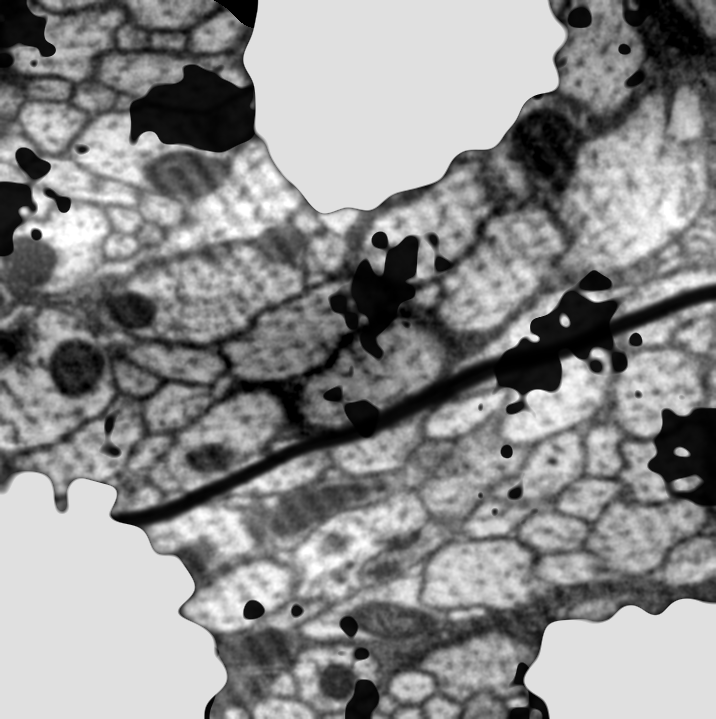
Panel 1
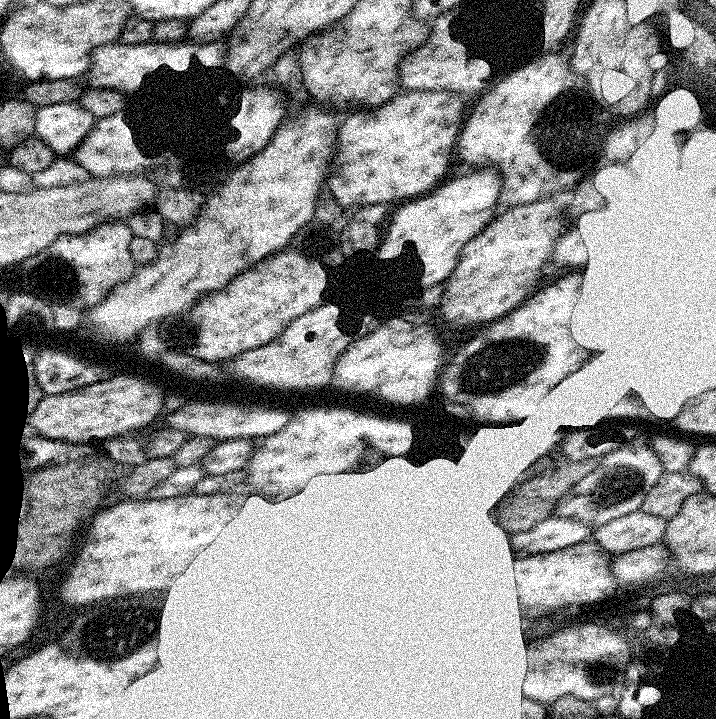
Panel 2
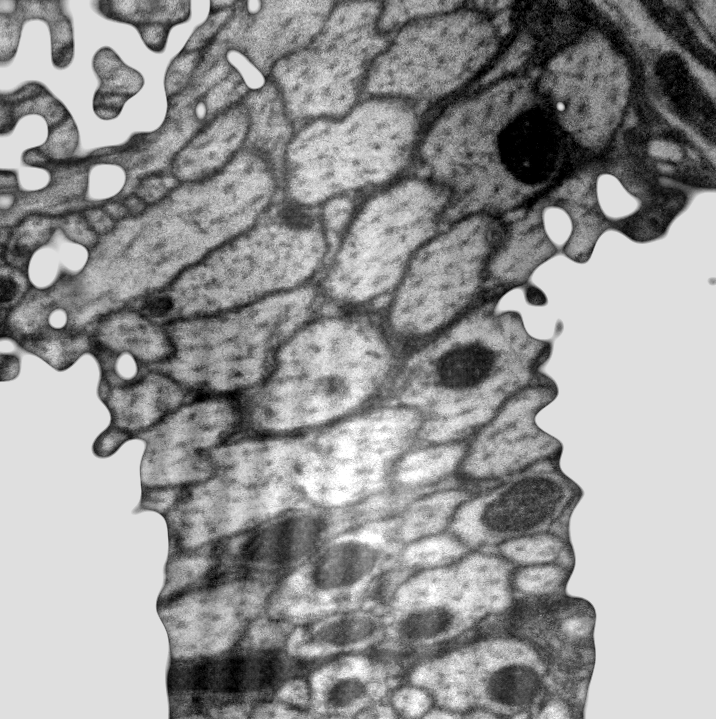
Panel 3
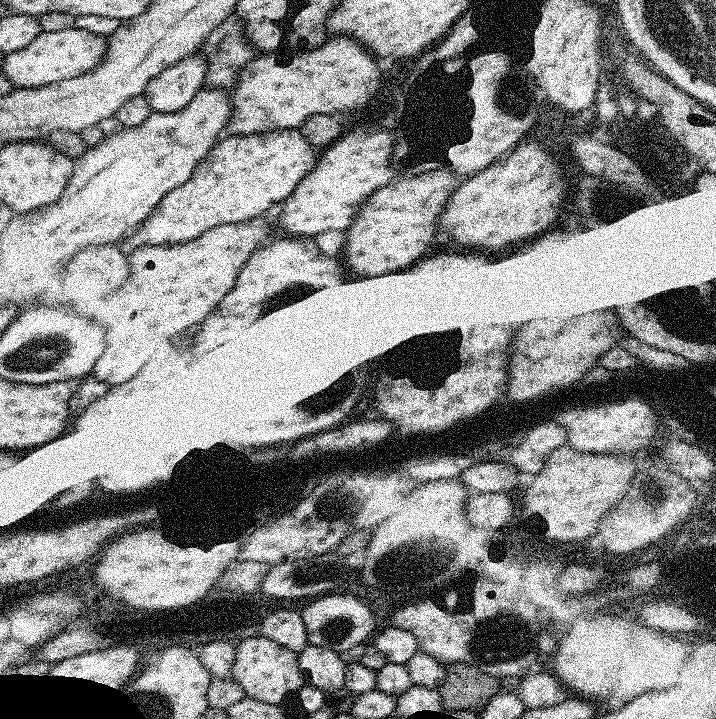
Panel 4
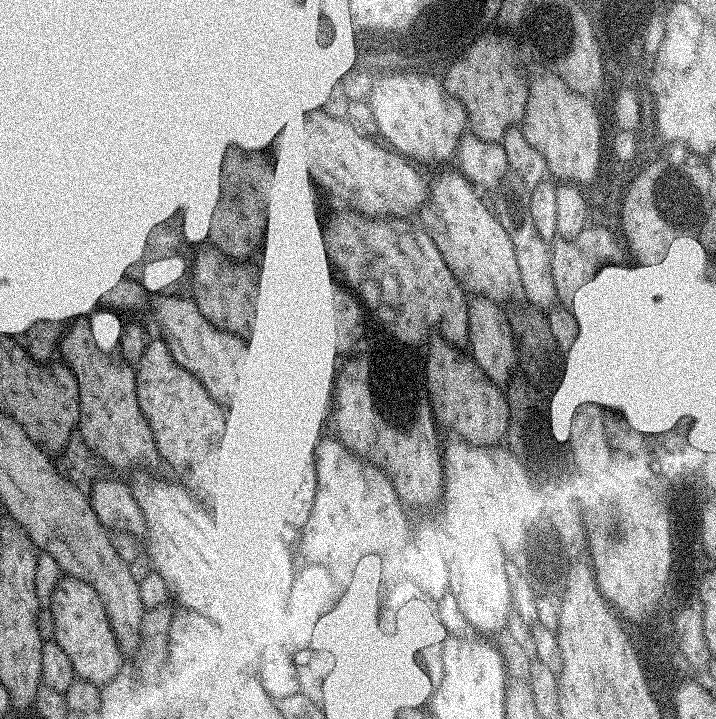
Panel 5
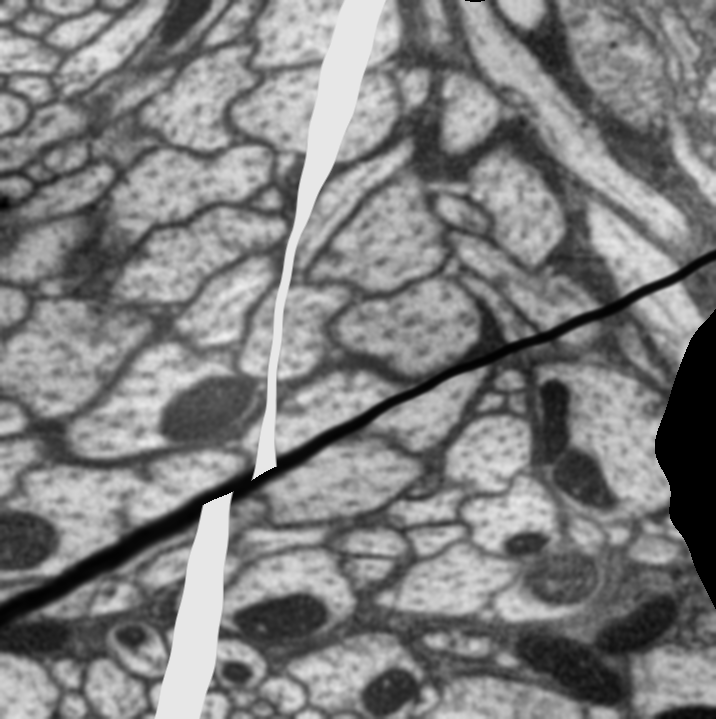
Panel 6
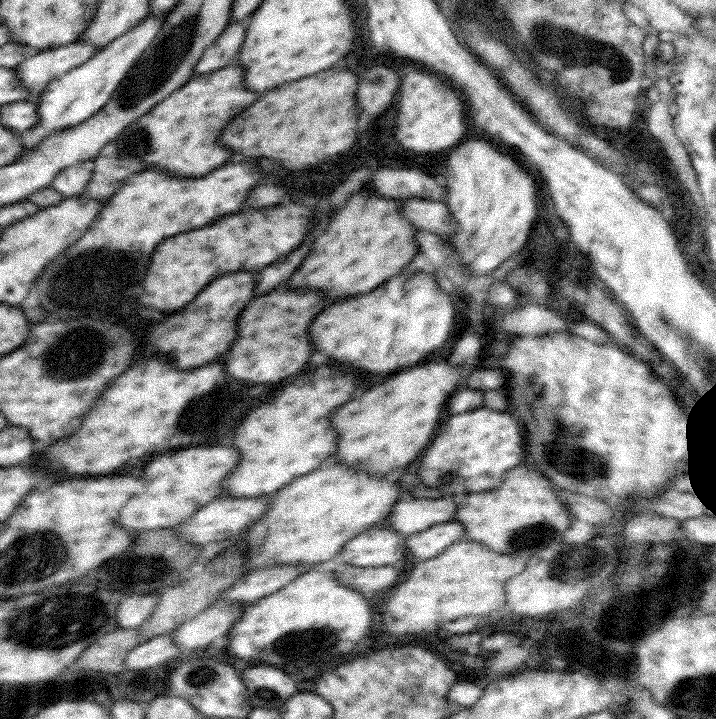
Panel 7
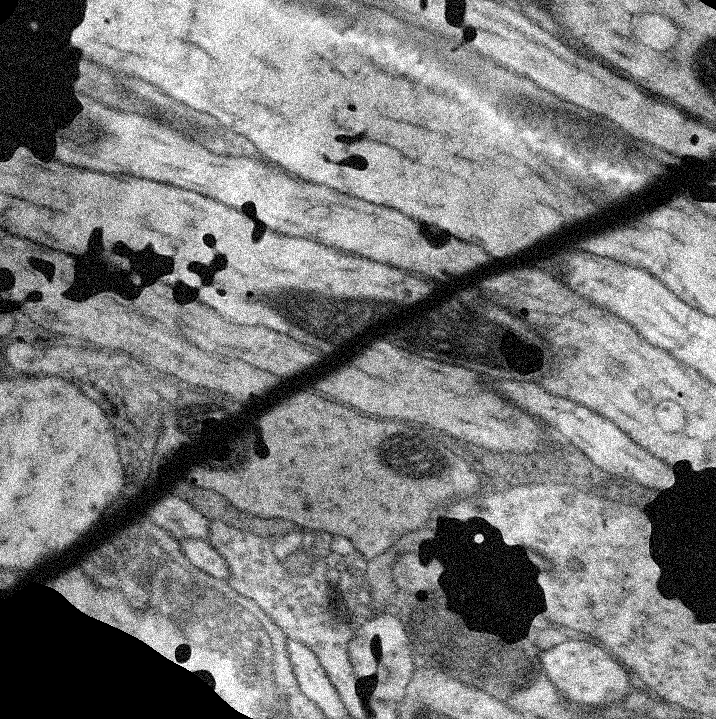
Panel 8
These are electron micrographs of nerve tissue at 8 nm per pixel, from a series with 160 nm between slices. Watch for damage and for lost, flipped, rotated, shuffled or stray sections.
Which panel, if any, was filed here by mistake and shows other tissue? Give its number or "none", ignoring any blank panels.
8

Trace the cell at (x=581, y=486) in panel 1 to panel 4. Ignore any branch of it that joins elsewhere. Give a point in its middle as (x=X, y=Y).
(x=530, y=458)

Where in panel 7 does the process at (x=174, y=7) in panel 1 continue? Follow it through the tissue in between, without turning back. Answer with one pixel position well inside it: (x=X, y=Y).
(x=55, y=3)

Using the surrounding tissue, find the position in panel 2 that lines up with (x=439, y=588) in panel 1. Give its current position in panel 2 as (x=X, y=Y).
(x=534, y=592)

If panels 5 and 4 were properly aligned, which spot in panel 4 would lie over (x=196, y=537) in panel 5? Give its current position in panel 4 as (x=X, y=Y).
(x=132, y=188)

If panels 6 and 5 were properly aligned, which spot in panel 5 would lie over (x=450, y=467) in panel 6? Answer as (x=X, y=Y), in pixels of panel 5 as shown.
(x=454, y=178)

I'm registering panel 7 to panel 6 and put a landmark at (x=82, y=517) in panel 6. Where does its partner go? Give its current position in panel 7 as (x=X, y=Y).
(x=113, y=521)

